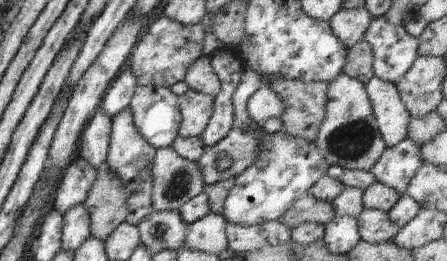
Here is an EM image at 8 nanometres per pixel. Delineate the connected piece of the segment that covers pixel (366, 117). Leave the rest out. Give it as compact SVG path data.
M342 73L328 85L327 97L324 124L321 124L320 132L314 141L322 150L327 165L371 171L387 147L379 133L365 85Z

